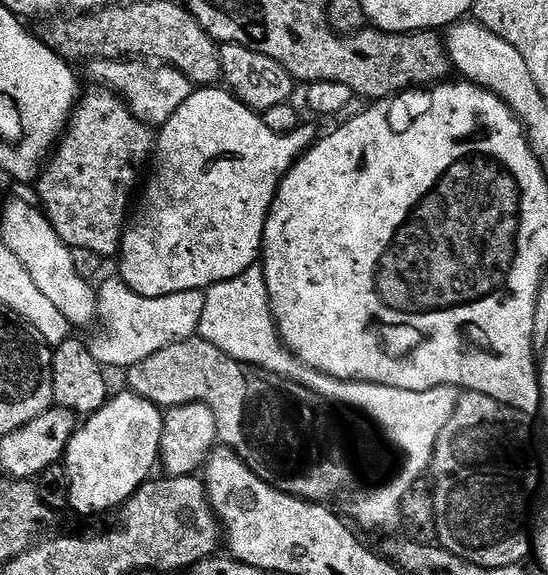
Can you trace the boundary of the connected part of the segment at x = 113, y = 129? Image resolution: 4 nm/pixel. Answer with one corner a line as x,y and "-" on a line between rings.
91,86
88,89
88,92
86,89
80,95
53,155
37,177
37,200
53,230
68,248
91,250
102,258
115,258
118,257
123,230
129,219
129,209
136,195
135,183
139,180
139,171
142,170
143,163
145,168
152,159
156,137
153,135
152,125
142,124
131,113
126,102
110,88

